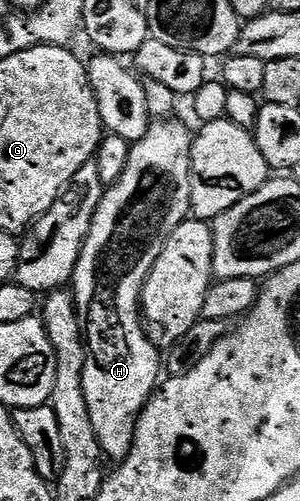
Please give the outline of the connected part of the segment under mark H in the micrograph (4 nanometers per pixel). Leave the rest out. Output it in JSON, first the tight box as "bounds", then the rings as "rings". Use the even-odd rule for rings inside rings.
{"bounds":[70,122,193,462],"rings":[[[152,122],[149,123],[144,137],[135,141],[129,147],[128,161],[122,170],[120,177],[107,185],[104,195],[96,206],[96,212],[92,215],[92,224],[89,226],[88,233],[84,238],[84,245],[80,250],[80,257],[76,263],[76,269],[70,281],[70,291],[76,301],[76,313],[80,319],[80,327],[82,329],[82,339],[84,341],[84,369],[81,372],[82,390],[86,398],[86,406],[90,412],[90,426],[94,426],[94,434],[100,443],[101,453],[105,457],[108,456],[112,462],[119,462],[127,456],[129,449],[132,447],[132,433],[136,423],[136,417],[140,415],[144,405],[147,404],[152,393],[158,387],[158,381],[162,376],[162,356],[156,347],[148,341],[148,336],[144,333],[142,325],[142,313],[140,310],[140,291],[144,289],[144,279],[150,274],[150,270],[154,266],[154,262],[158,258],[158,254],[162,254],[162,245],[166,242],[166,238],[183,220],[189,219],[192,203],[190,202],[190,190],[192,183],[188,175],[190,170],[190,154],[192,153],[193,133],[188,133],[188,128],[184,124],[168,124],[172,122]]]}

